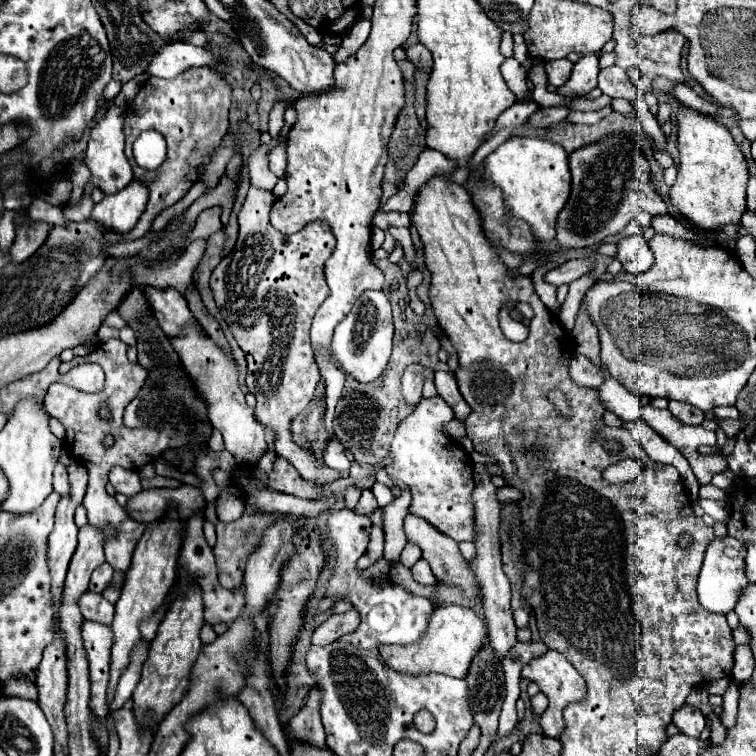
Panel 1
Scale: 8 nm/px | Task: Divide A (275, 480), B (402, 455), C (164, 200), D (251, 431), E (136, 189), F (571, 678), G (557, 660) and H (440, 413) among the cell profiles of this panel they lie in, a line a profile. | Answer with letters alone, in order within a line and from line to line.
A
B H
C
D
E
F G

